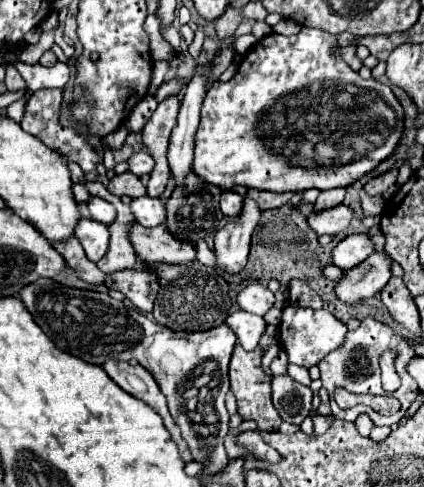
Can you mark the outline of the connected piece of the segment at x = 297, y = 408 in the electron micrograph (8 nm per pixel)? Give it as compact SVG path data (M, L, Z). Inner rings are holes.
M281 375L281 377L273 377L273 405L279 411L283 421L289 423L301 423L309 411L311 411L311 399L313 399L313 391L301 383L295 383L289 375Z

